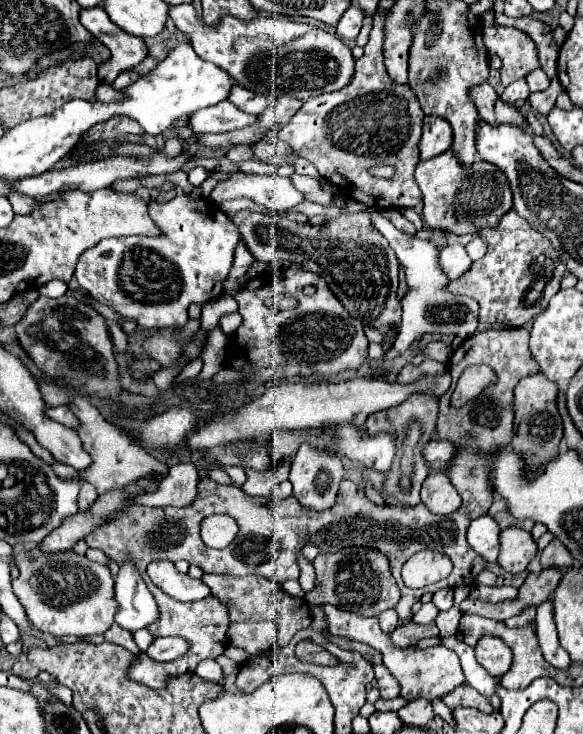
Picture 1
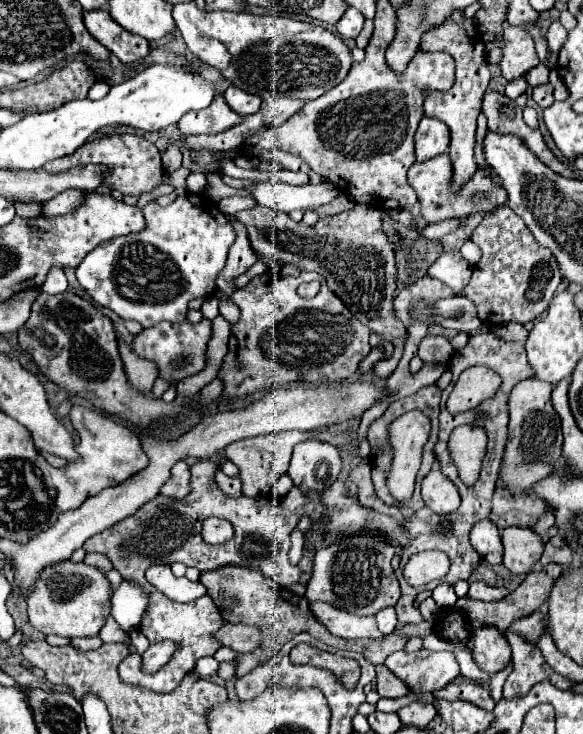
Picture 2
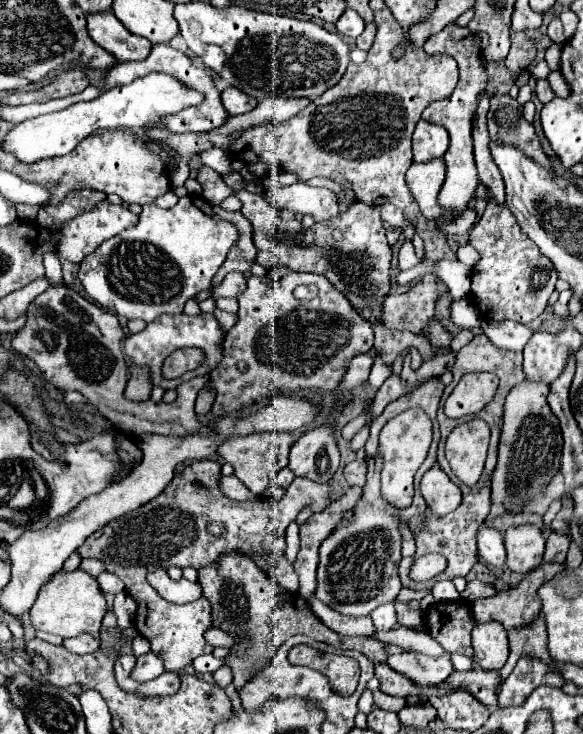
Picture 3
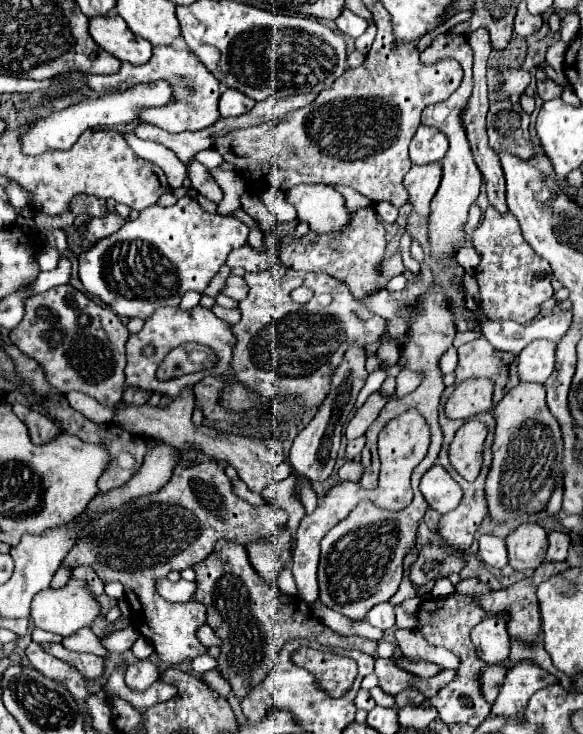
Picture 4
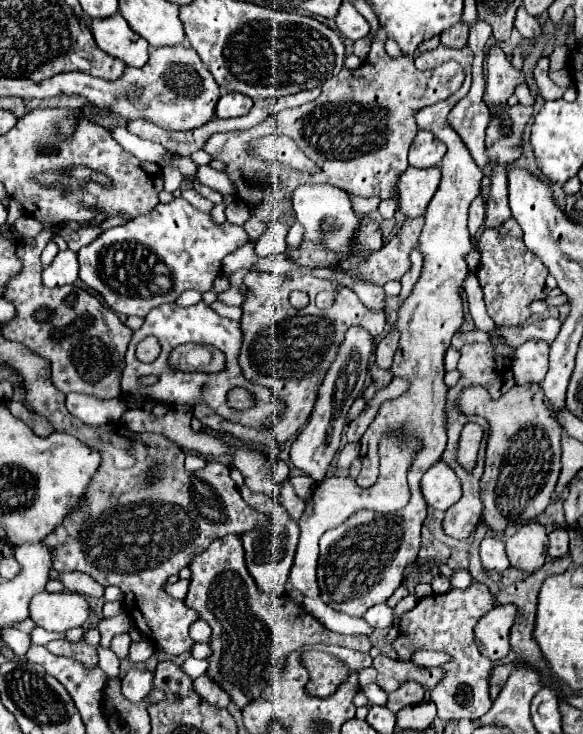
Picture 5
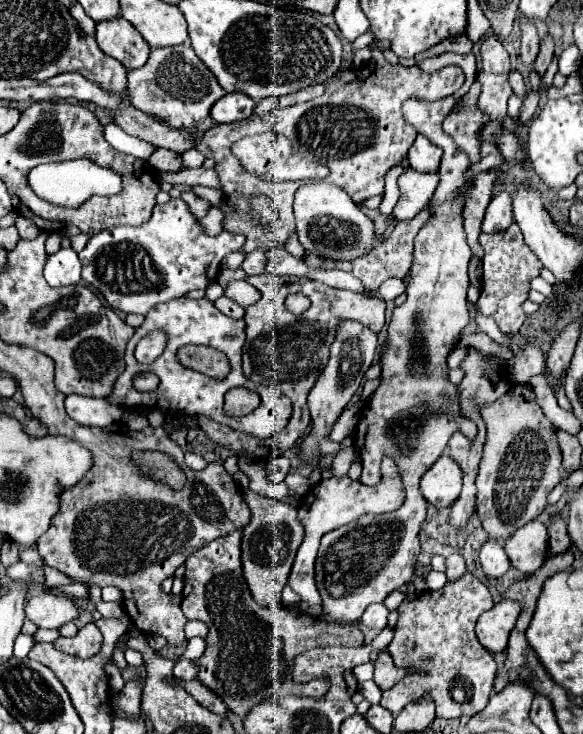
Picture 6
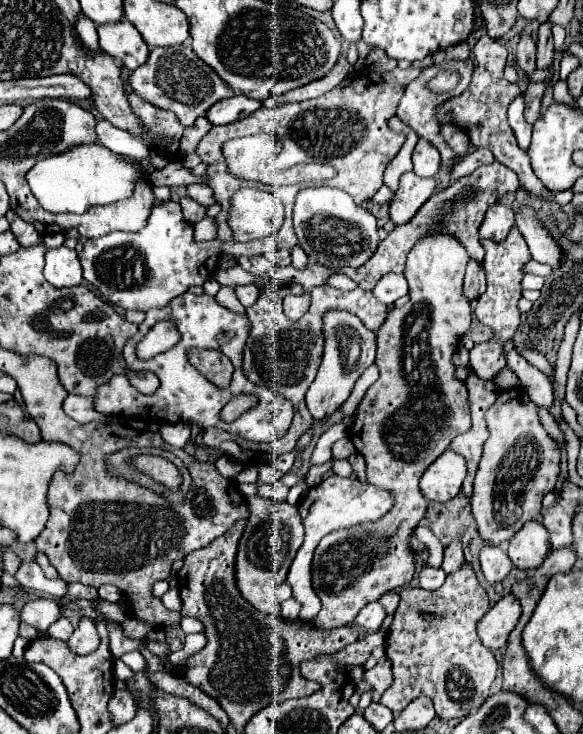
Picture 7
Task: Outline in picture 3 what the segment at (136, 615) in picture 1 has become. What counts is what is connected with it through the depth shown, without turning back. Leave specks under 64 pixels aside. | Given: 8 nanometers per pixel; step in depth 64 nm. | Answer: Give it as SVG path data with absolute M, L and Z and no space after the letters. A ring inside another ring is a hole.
M126 592L116 594L116 600L114 600L114 614L116 614L116 618L118 618L118 626L120 626L120 628L128 628L128 626L134 622L136 602L134 602Z

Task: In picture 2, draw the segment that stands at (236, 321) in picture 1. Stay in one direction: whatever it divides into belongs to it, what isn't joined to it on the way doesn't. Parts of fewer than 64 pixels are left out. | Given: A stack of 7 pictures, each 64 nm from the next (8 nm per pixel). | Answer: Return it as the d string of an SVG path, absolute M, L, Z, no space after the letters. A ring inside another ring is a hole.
M222 298L222 300L220 300L220 314L222 314L230 324L234 324L234 322L240 318L240 312L238 312L236 304L234 304L230 298Z

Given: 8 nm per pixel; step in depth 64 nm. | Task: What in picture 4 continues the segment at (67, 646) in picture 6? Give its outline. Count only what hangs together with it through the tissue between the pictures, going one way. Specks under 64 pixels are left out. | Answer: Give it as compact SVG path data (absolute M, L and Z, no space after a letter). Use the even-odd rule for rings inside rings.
M40 644L48 654L70 662L72 666L76 666L88 680L98 680L104 676L104 660L96 654L88 654L88 652L74 652L64 648L62 644Z

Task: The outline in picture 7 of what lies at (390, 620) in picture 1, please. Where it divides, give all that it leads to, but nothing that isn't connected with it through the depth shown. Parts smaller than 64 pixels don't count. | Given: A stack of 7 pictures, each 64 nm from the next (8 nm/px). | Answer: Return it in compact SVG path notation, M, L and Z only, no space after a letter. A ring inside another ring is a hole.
M372 602L372 604L366 604L366 606L358 612L358 616L356 616L356 620L354 620L354 626L364 628L364 630L368 630L368 632L376 632L376 630L380 628L380 624L382 624L384 618L386 618L384 608L382 608L378 602Z

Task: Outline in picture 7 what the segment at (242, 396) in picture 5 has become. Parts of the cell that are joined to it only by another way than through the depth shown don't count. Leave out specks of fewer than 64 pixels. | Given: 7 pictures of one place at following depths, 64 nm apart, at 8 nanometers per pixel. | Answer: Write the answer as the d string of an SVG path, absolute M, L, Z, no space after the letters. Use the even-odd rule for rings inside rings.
M242 394L240 396L236 396L228 402L222 410L220 410L220 418L224 420L224 422L234 422L240 414L243 414L256 404L256 397L249 394Z

